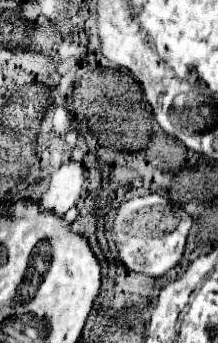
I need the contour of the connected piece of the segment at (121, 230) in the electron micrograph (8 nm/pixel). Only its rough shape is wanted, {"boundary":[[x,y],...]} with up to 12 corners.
{"boundary":[[165,196],[123,202],[107,224],[119,262],[159,278],[191,218]]}

